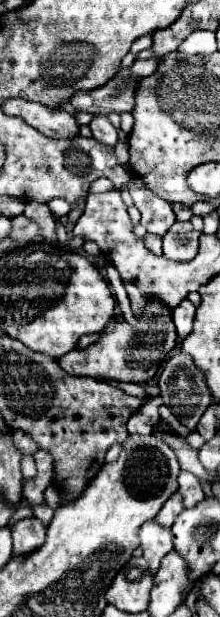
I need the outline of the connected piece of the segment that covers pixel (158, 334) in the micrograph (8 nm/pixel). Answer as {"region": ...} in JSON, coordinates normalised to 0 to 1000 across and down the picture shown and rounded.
{"region":[[[691,488],[664,491],[655,498],[655,507],[636,514],[618,514],[627,527],[600,530],[582,520],[500,520],[500,527],[464,536],[455,543],[455,553],[436,553],[427,559],[409,559],[400,566],[336,566],[318,572],[300,572],[300,579],[264,582],[273,595],[318,605],[318,608],[364,608],[364,611],[473,611],[473,614],[536,614],[536,618],[682,618],[727,588],[773,575],[773,569],[809,559],[809,543],[800,543],[800,530],[782,524],[782,501],[755,501],[755,494],[718,491],[718,494],[691,494]]]}

